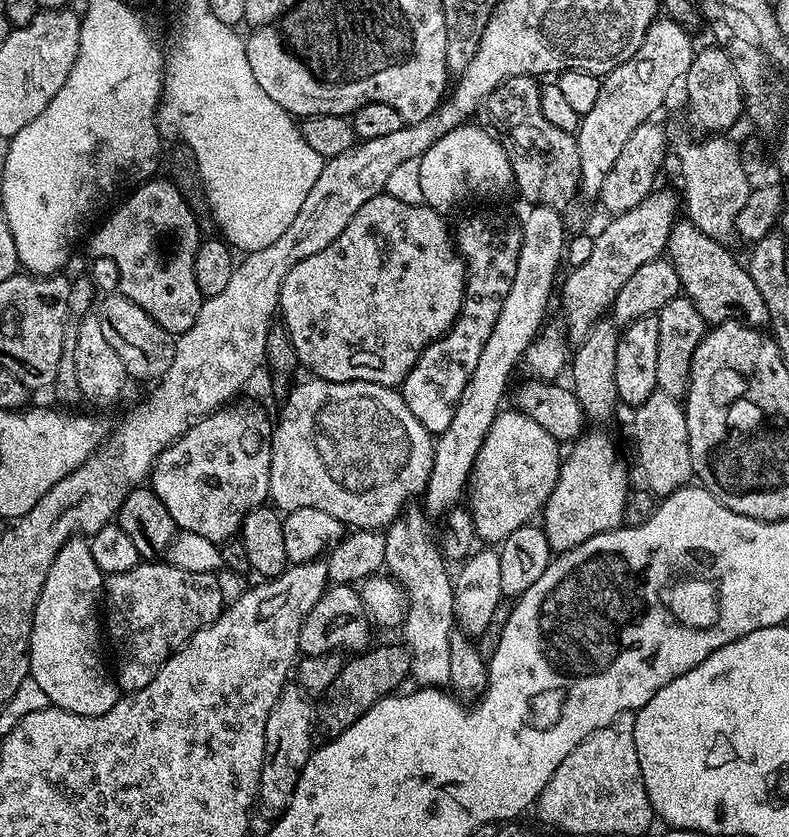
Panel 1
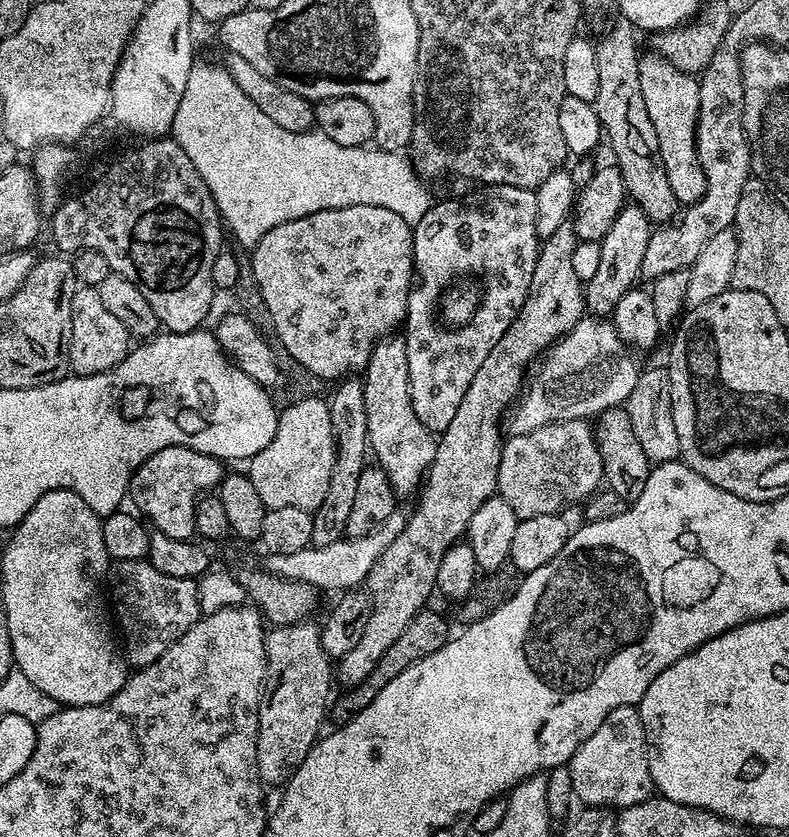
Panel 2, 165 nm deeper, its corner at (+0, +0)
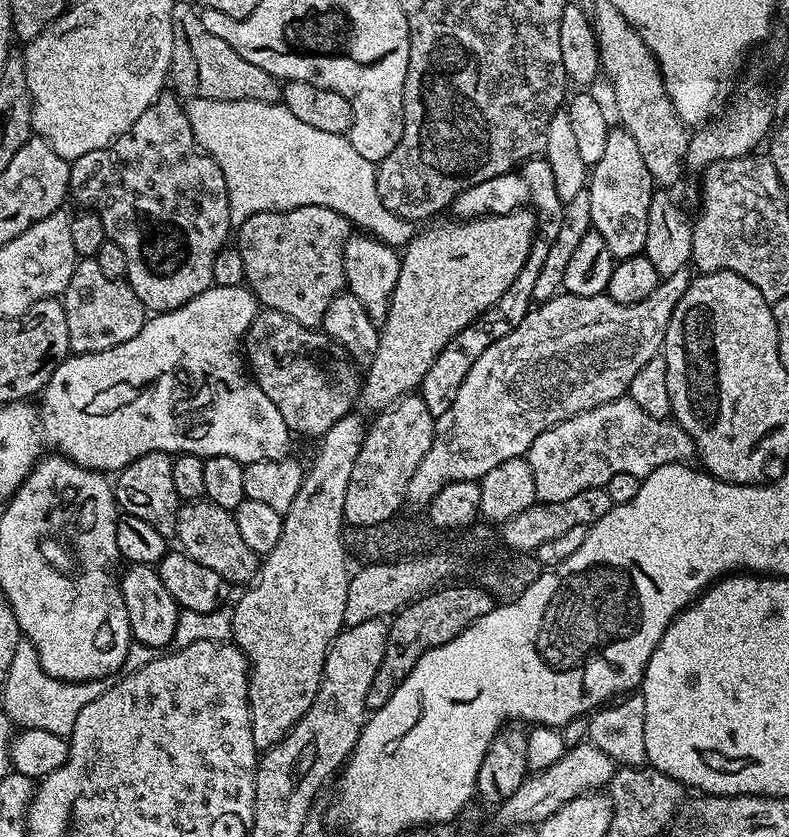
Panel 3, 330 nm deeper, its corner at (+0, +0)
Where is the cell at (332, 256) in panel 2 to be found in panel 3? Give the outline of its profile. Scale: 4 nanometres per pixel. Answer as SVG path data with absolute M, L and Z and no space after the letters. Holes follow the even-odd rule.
M298 206L285 212L263 212L246 218L238 226L240 232L235 243L246 265L244 275L247 287L252 287L251 295L265 309L280 311L304 327L315 329L323 325L324 315L334 297L345 291L344 247L348 237L353 235L353 225L342 214L326 206Z

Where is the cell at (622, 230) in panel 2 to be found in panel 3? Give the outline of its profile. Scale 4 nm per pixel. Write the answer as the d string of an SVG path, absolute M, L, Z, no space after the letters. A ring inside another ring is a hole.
M609 127L606 150L602 158L591 165L586 191L590 198L593 229L602 234L602 242L606 242L606 250L610 250L613 261L641 255L646 246L646 222L650 214L654 181L650 170L646 170L646 162L642 162L642 153L634 138L630 138L624 127Z

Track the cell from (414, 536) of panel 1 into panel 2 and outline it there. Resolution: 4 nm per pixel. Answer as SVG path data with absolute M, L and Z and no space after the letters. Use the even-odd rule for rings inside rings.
M389 334L378 340L362 373L366 402L366 430L371 455L386 474L397 497L404 498L421 487L436 453L437 437L414 414L410 402L410 374L403 335Z

